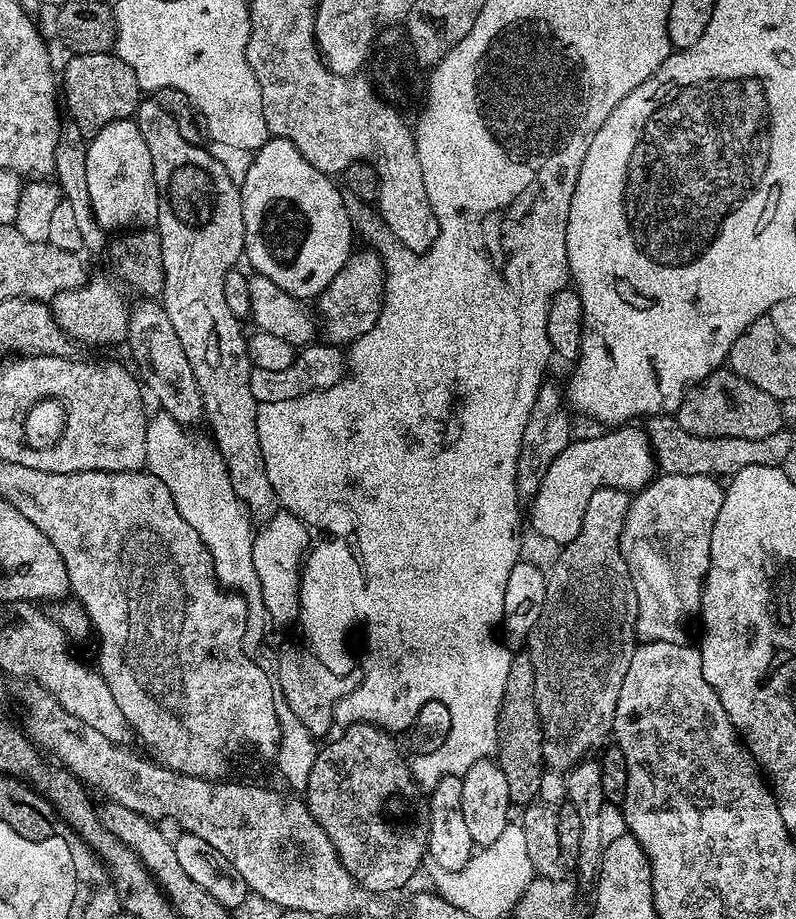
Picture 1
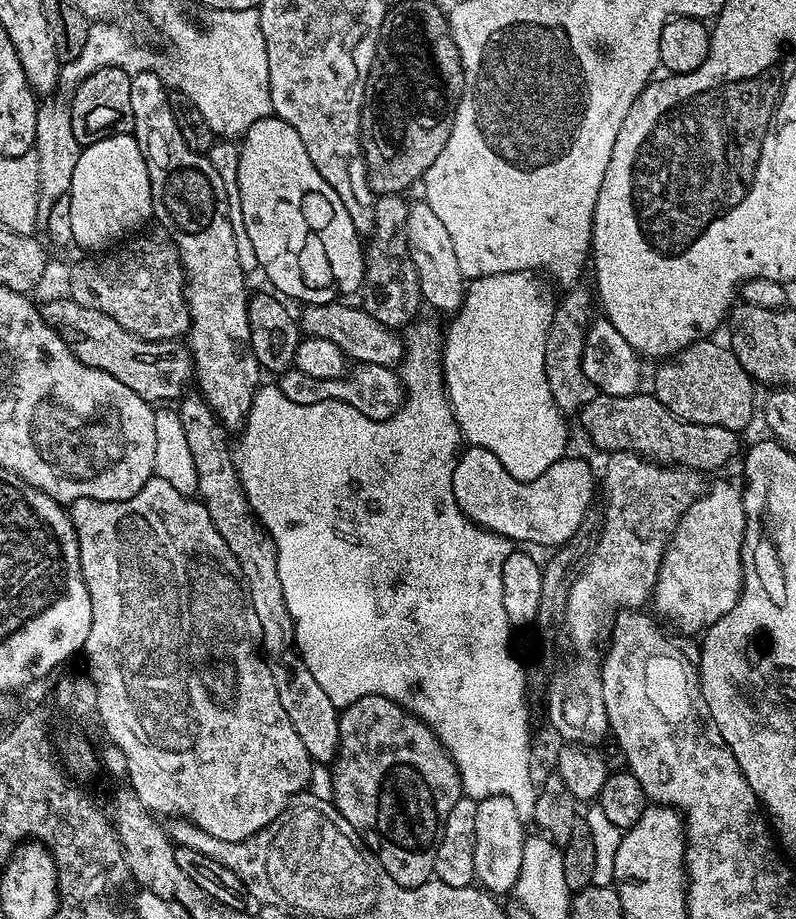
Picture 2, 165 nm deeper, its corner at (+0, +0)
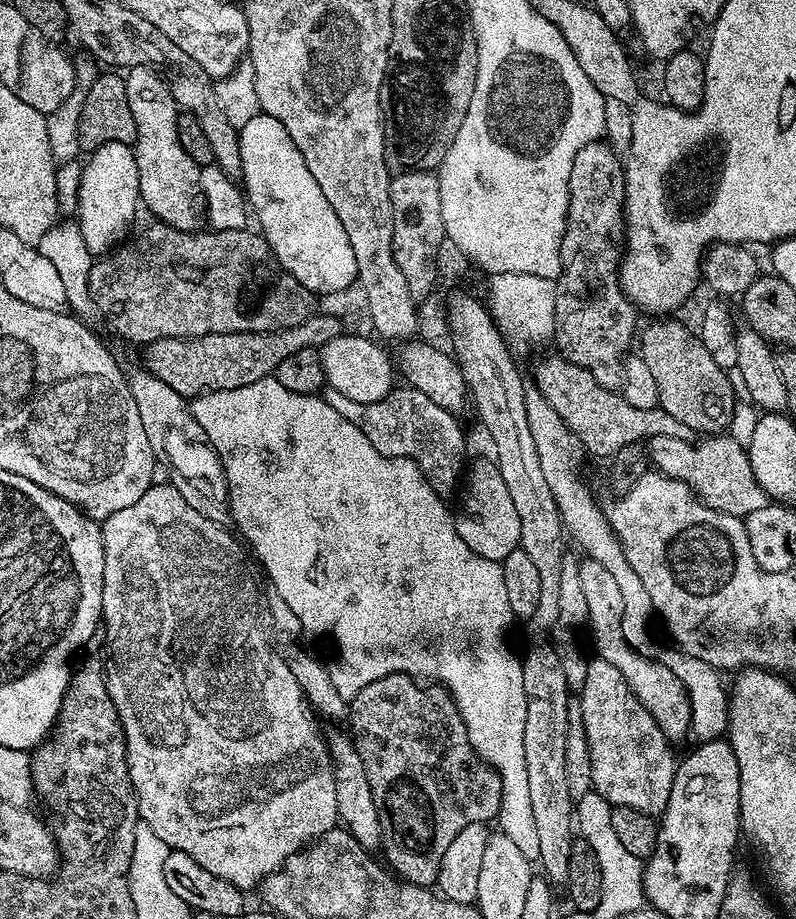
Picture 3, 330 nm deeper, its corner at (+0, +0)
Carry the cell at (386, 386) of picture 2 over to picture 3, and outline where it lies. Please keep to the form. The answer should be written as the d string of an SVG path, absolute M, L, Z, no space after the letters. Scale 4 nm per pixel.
M396 386L386 394L386 398L369 404L354 402L330 387L325 387L322 395L327 404L334 406L334 410L338 410L342 418L346 418L346 422L358 426L358 430L362 430L366 438L375 441L376 448L381 448L387 453L415 454L419 457L420 464L424 465L422 474L430 482L437 496L448 498L452 491L457 491L466 468L464 432L456 421L459 419L453 413L442 410L438 402L426 398L422 390Z

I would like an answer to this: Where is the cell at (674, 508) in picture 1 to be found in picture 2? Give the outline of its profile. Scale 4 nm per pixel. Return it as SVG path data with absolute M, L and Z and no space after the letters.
M726 481L709 483L697 500L693 500L669 535L660 559L656 588L650 600L680 632L703 633L718 622L740 597L744 568L742 546L746 530L746 510L739 487Z

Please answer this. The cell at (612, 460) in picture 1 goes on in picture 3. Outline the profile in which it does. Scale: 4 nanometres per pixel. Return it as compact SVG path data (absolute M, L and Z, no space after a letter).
M480 458L467 467L462 478L458 510L454 512L455 528L462 542L478 554L490 561L503 562L507 554L519 547L521 526L518 514L515 513L514 502L503 481L493 459Z

